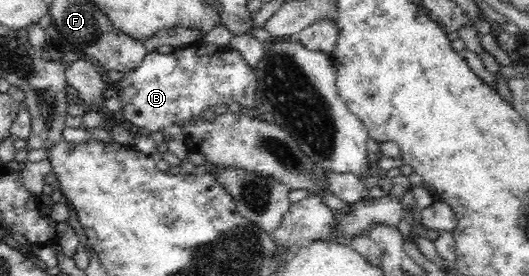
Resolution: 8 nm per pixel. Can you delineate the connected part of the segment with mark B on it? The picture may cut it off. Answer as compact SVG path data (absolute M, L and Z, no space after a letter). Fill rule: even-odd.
M199 41L184 49L176 49L171 53L162 54L157 51L148 52L145 58L132 71L127 71L124 76L115 81L115 88L118 90L118 97L122 102L122 113L120 121L131 126L138 132L151 133L161 131L168 125L178 123L190 123L190 119L200 119L206 109L215 109L218 105L235 101L242 107L249 109L256 108L256 97L258 97L258 78L256 69L248 65L238 51L230 47L218 47L208 45Z

